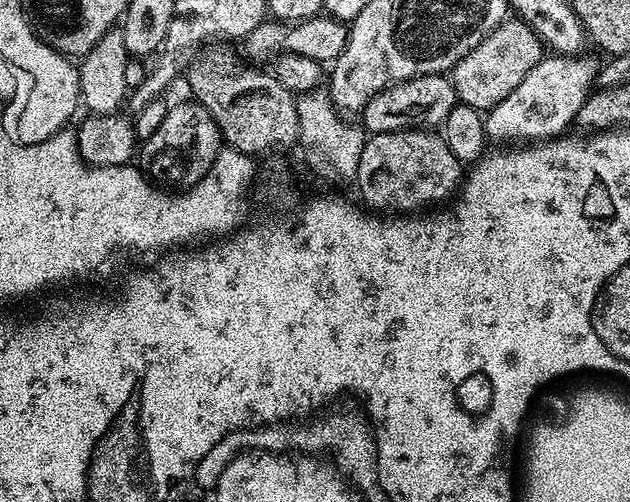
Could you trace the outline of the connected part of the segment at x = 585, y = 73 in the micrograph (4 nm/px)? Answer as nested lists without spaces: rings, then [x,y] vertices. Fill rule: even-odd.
[[[550,54],[544,56],[484,118],[486,136],[507,143],[538,143],[560,136],[576,120],[598,78],[599,65],[588,55]]]

